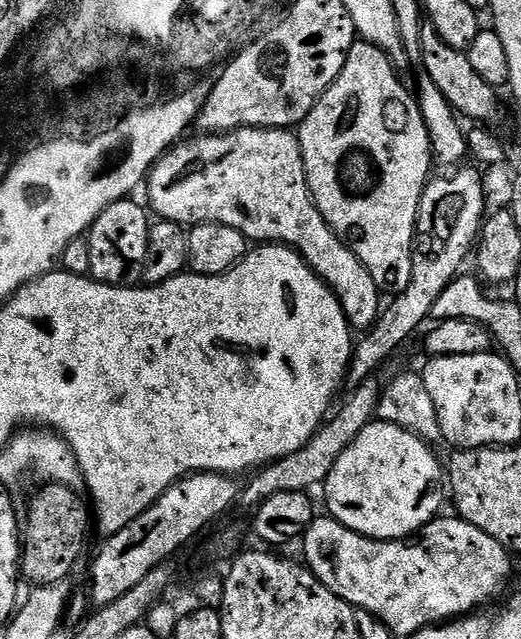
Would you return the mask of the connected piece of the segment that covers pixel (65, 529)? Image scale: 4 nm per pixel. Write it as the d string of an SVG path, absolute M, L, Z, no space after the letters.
M66 484L46 486L34 498L30 506L30 515L24 518L24 541L21 543L22 557L20 559L20 574L31 583L31 587L54 585L71 577L74 565L82 554L82 545L86 542L86 518L88 522L88 506L73 494Z

